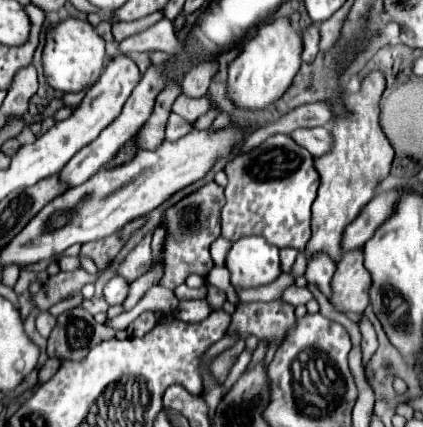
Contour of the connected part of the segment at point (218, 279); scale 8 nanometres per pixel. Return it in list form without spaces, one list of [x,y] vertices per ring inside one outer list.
[[[214,266],[207,275],[208,287],[215,287],[223,291],[230,303],[236,305],[238,302],[237,293],[230,283],[230,272],[225,266]]]

